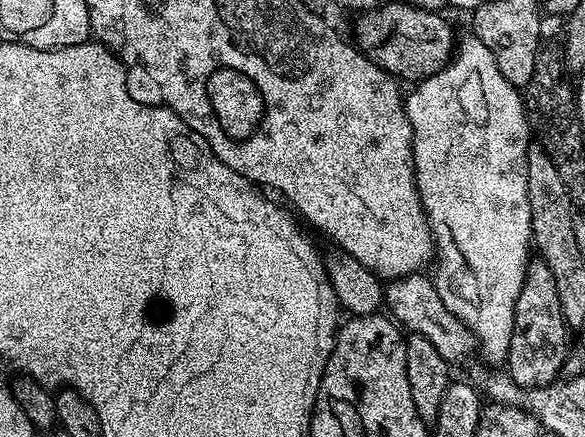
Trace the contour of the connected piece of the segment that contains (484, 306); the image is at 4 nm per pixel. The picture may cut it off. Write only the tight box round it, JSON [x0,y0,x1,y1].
[404,30,531,366]

